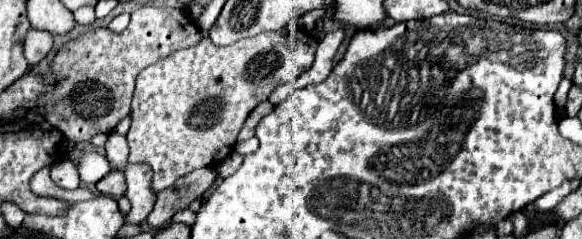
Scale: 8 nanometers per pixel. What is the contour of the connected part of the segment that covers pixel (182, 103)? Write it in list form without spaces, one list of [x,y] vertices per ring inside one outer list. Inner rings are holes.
[[[289,30],[263,32],[257,36],[241,38],[239,42],[233,42],[229,46],[215,46],[209,40],[209,36],[203,36],[199,44],[185,50],[177,50],[165,60],[145,68],[137,76],[135,96],[131,104],[133,122],[127,132],[129,150],[131,150],[129,160],[135,164],[145,162],[153,168],[151,190],[155,194],[169,188],[181,176],[197,168],[219,164],[223,158],[227,158],[233,152],[237,134],[243,128],[249,112],[259,102],[265,102],[277,86],[293,82],[299,74],[309,70],[315,60],[315,48],[317,42],[313,38],[299,40]]]

